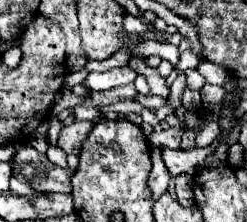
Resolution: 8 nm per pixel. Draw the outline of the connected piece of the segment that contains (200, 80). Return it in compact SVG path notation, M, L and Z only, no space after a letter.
M185 70L185 78L187 78L187 86L191 90L201 90L201 86L205 84L205 78L197 70Z

